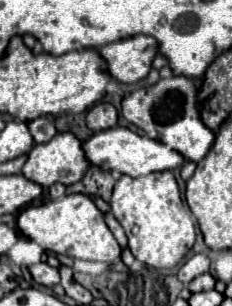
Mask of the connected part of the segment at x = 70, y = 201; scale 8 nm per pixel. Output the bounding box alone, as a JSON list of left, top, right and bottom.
[16,193,120,261]

